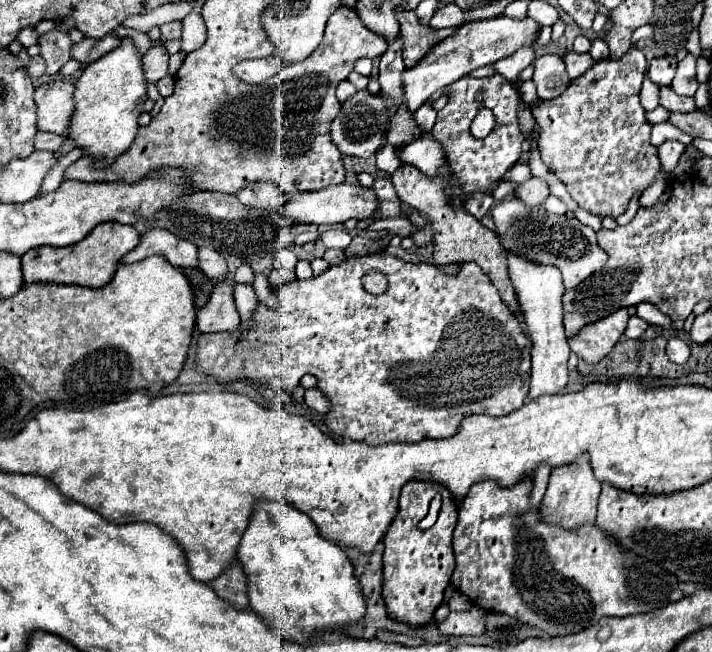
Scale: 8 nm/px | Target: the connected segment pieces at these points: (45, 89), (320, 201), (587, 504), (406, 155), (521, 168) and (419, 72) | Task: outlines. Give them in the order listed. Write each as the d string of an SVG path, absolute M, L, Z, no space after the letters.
M63 77L45 81L35 89L39 131L65 135L73 111L73 91L75 85Z
M335 185L321 191L311 191L303 195L295 195L295 199L287 199L287 207L283 211L285 217L289 217L295 223L309 223L309 225L335 225L345 223L347 219L369 219L379 209L379 201L375 197L373 189L363 189L361 185Z
M581 455L577 461L573 461L569 465L555 467L551 471L549 487L547 487L547 493L543 497L541 515L545 517L545 521L557 523L557 525L567 527L567 529L573 529L573 527L577 527L577 525L581 525L585 521L595 521L599 491L601 491L601 483L593 475L589 457Z
M423 133L423 137L415 139L415 143L399 149L399 159L407 165L417 167L429 177L437 177L441 173L441 167L449 167L443 145L431 133Z
M515 163L515 165L511 167L511 171L509 171L509 173L505 173L505 175L501 177L501 181L511 181L511 183L523 183L523 181L527 181L529 177L531 177L529 165L525 165L525 163Z
M493 17L493 19L483 19L483 21L471 21L461 25L453 35L445 37L437 47L433 47L415 67L405 69L403 73L403 99L401 103L415 113L435 91L455 83L457 79L465 77L467 73L483 67L483 65L493 65L495 61L501 61L509 55L513 55L517 49L525 45L533 45L537 39L537 33L541 31L541 25L531 19L511 19L511 17Z

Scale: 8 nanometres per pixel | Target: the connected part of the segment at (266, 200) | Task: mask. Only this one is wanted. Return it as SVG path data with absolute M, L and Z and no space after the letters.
M253 183L251 187L239 191L237 199L247 207L273 213L281 213L285 205L285 195L273 183Z

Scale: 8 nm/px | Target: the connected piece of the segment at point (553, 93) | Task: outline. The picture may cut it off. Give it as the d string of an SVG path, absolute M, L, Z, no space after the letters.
M543 55L535 61L533 83L537 85L539 99L555 99L559 97L571 83L565 61L559 55Z

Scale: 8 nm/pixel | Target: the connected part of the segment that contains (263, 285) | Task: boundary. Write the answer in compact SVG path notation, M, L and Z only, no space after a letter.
M255 275L253 289L255 289L259 301L261 301L263 305L267 305L269 309L277 311L277 309L281 307L281 297L279 297L279 293L269 285L269 281L267 281L265 275Z

